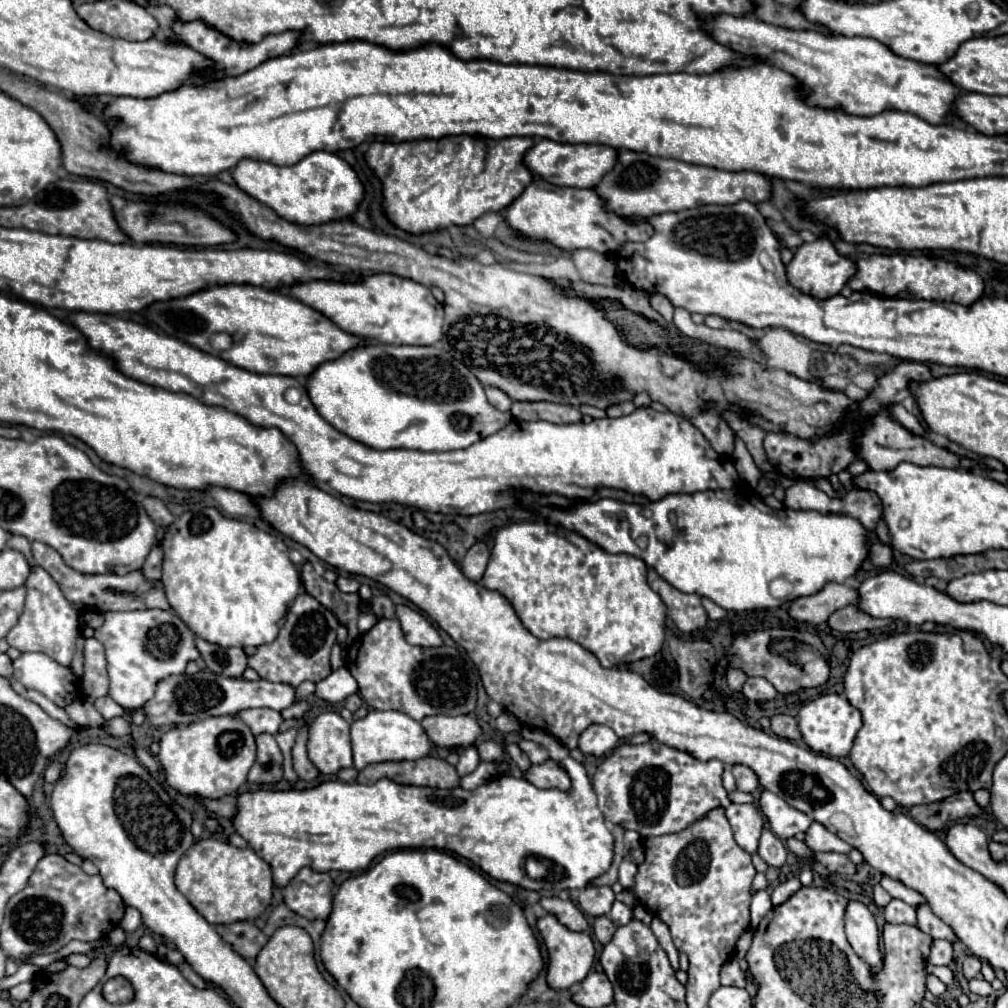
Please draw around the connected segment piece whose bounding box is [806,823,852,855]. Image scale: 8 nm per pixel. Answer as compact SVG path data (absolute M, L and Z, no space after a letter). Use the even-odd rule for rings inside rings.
M820 823L810 825L810 829L806 831L806 843L812 851L826 851L826 853L834 851L834 853L844 853L844 855L848 855L852 851L852 847L846 841L832 835Z

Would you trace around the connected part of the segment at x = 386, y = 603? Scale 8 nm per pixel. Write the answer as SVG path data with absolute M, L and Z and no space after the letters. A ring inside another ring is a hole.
M386 595L372 597L370 605L372 605L372 611L374 611L374 615L378 619L382 619L382 617L394 617L394 603L390 601L390 597L386 597Z

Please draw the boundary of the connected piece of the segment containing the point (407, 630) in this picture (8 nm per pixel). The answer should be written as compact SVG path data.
M396 605L396 619L400 621L404 637L410 645L418 645L418 647L442 645L438 631L418 611L414 611L406 605Z

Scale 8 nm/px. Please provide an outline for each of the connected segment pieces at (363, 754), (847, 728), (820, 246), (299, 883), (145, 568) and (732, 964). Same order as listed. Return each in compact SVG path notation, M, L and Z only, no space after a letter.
M370 711L364 719L352 723L352 753L354 753L354 767L362 771L370 763L382 761L414 761L426 757L430 753L430 739L422 725L412 717L400 711Z
M828 693L828 695L820 695L818 699L802 705L802 709L798 711L798 725L800 725L806 745L812 751L824 753L830 757L846 757L852 749L852 741L858 729L862 727L862 715L856 707L848 703L846 697L838 693Z
M818 237L812 243L802 243L788 265L788 281L792 281L792 285L796 285L800 291L812 293L812 297L832 297L832 293L840 293L854 273L856 263L840 255L832 241L828 241L826 237Z
M304 867L284 887L286 905L306 919L326 921L332 913L332 879L328 873L316 873Z
M154 545L152 553L148 555L148 559L142 565L142 575L148 581L160 581L162 577L162 549L158 545Z
M730 959L724 963L722 967L722 985L734 985L734 987L744 987L746 979L744 979L744 971L738 967L736 959Z

